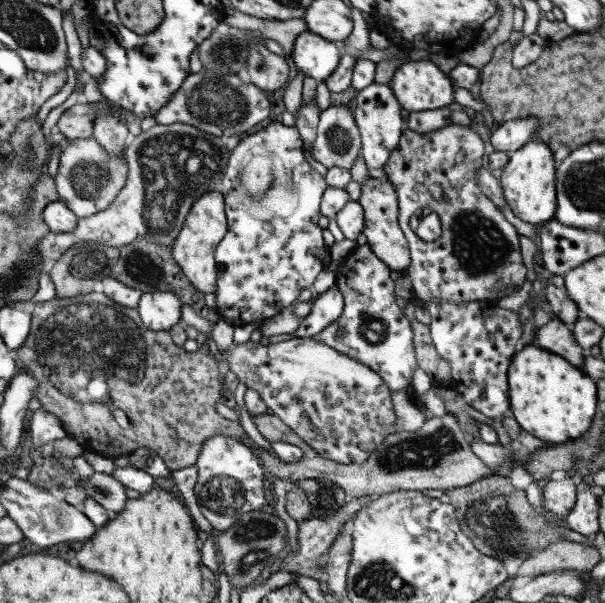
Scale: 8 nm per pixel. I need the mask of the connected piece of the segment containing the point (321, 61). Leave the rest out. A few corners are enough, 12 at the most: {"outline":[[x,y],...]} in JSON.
{"outline":[[306,29],[290,56],[297,71],[323,81],[337,67],[335,42]]}

